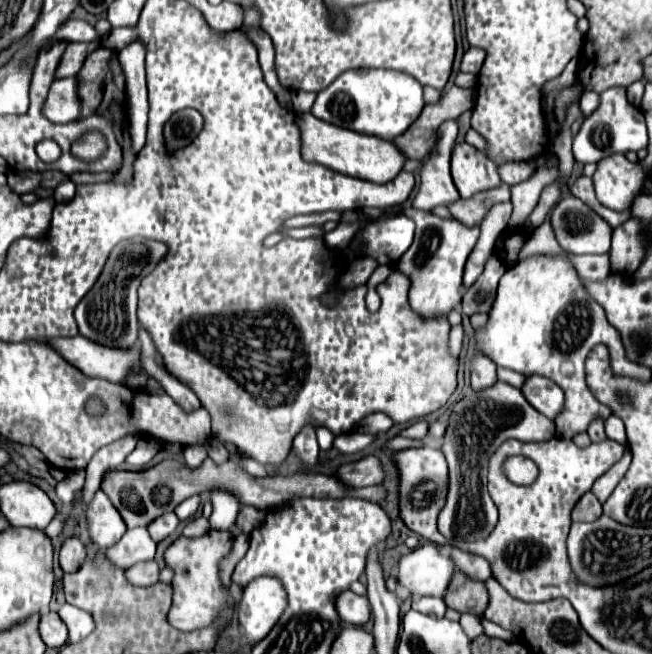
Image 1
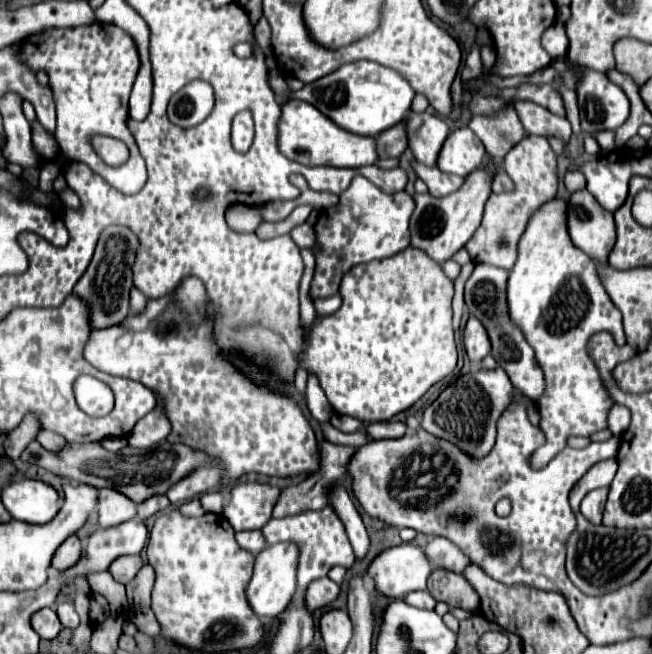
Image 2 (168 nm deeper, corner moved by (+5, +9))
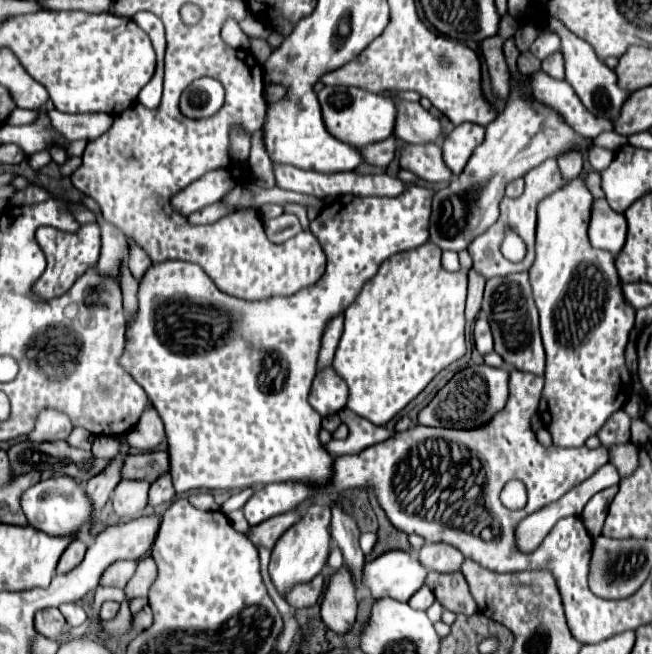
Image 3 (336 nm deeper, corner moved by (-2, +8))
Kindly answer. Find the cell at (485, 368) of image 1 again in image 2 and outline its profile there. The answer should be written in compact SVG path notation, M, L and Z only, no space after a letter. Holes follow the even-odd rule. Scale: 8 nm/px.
M470 316L464 328L464 348L468 352L470 362L480 364L484 360L484 356L490 354L490 338L486 328L482 326L482 322L476 316Z

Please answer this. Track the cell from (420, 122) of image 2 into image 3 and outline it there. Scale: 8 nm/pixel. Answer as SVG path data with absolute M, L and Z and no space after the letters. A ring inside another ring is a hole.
M397 101L397 125L393 133L411 145L435 143L441 135L441 125L419 103Z

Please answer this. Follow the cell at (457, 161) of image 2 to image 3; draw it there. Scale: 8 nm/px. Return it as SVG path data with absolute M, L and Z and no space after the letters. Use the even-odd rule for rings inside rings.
M461 123L445 137L443 161L453 171L455 177L467 165L473 149L483 143L483 137L485 137L485 127L475 123Z

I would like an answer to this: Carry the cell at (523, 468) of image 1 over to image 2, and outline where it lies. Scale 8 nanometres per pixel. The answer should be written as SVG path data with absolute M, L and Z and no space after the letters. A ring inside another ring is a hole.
M556 198L544 204L532 216L526 232L522 234L522 240L518 242L518 260L514 268L510 270L508 288L506 288L510 322L516 324L526 336L526 342L532 344L538 364L546 376L546 394L536 402L536 406L542 416L540 428L544 430L548 442L530 456L532 468L544 468L548 460L554 458L566 446L568 436L590 436L592 432L606 428L606 416L612 408L612 400L604 392L598 370L592 366L592 360L586 354L586 342L594 332L606 330L614 336L618 346L626 344L626 336L622 328L622 314L618 312L618 308L612 304L610 296L602 288L592 260L572 244L566 232L564 212L566 212L566 202Z

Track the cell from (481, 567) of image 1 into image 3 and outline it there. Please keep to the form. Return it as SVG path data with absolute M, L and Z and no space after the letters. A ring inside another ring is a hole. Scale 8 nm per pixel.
M427 543L417 551L417 559L427 571L451 573L459 571L465 557L447 543Z

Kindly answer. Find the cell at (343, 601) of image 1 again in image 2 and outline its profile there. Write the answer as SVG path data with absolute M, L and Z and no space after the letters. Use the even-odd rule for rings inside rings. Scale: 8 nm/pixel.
M330 578L314 580L306 590L306 606L312 612L332 606L332 602L338 598L338 594L340 594L340 586L336 582L332 582Z

